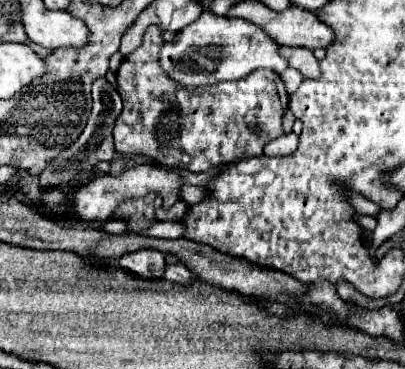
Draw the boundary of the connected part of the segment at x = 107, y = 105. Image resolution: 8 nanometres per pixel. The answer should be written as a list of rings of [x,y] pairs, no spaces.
[[[96,79],[92,83],[92,113],[88,117],[86,129],[82,131],[82,135],[76,139],[74,145],[64,149],[64,153],[60,157],[56,157],[56,161],[50,161],[48,167],[38,175],[42,187],[60,185],[64,181],[70,181],[80,171],[94,169],[96,163],[100,163],[100,161],[110,161],[114,155],[112,129],[114,129],[116,117],[120,117],[120,111],[122,111],[122,99],[120,99],[118,91],[114,89],[114,85],[108,79]]]

